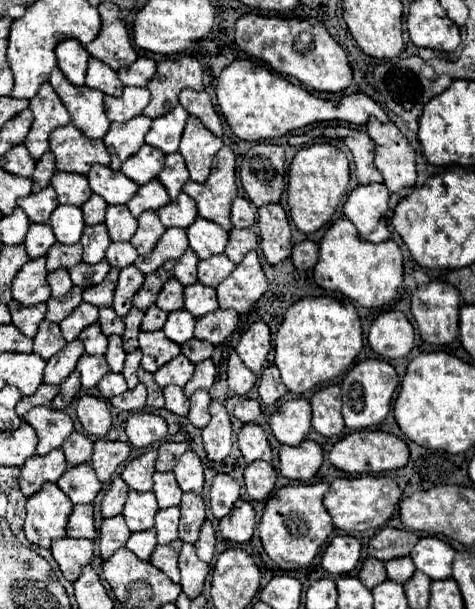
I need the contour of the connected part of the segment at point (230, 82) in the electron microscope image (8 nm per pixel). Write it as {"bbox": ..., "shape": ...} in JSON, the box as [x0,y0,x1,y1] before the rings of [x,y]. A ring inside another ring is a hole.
{"bbox":[217,60,389,142],"shape":[[[235,60],[221,72],[217,80],[217,102],[233,134],[249,142],[281,138],[287,132],[325,120],[345,120],[363,126],[371,116],[375,116],[381,122],[389,122],[387,112],[367,94],[349,94],[347,102],[335,104],[331,100],[323,100],[309,94],[305,88],[287,82],[285,78],[273,74],[265,66],[259,66],[251,60]]]}

